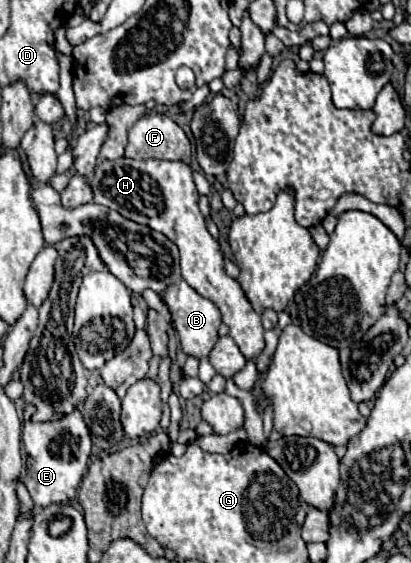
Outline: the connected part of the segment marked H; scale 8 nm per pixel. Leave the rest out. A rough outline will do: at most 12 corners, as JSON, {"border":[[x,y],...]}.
{"border":[[102,160],[94,202],[180,248],[182,278],[222,312],[246,360],[260,314],[222,268],[192,168]]}

